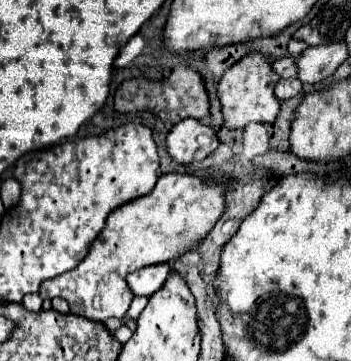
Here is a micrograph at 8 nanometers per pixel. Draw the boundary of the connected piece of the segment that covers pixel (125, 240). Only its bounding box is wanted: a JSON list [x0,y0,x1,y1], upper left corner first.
[39,171,231,321]

